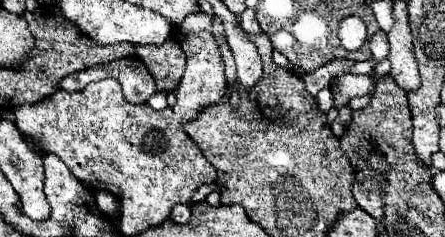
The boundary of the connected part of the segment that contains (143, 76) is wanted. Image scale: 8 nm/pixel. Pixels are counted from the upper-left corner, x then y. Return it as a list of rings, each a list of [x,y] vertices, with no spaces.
[[[137,56],[98,64],[87,70],[75,72],[61,80],[61,88],[67,88],[67,92],[79,92],[87,84],[108,77],[119,81],[123,88],[123,96],[131,104],[145,104],[147,98],[157,92],[157,84],[155,84],[151,72]]]

